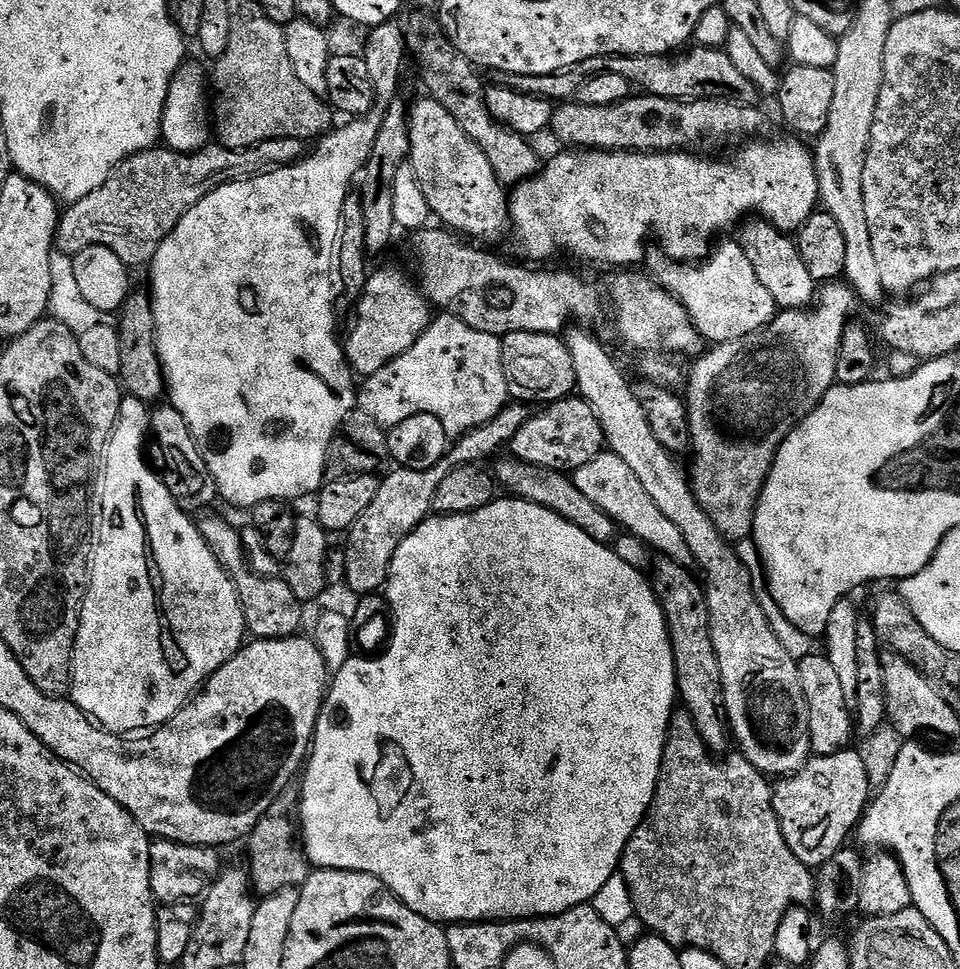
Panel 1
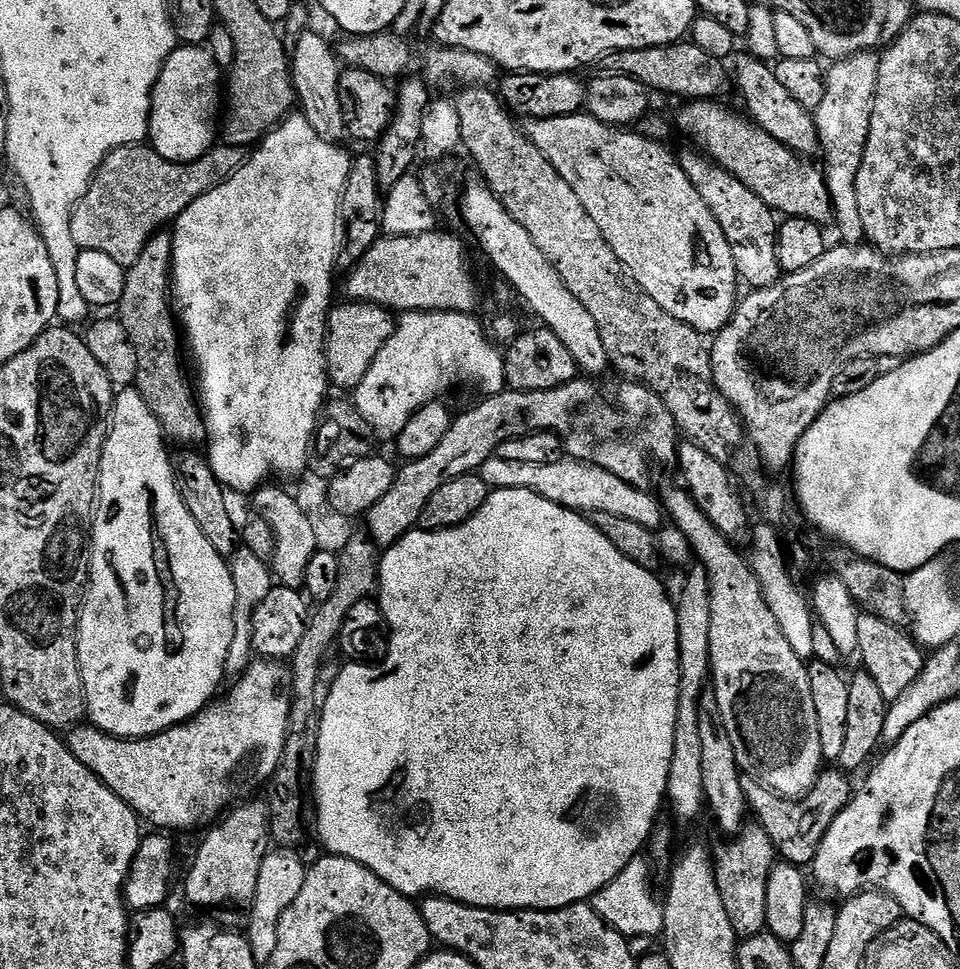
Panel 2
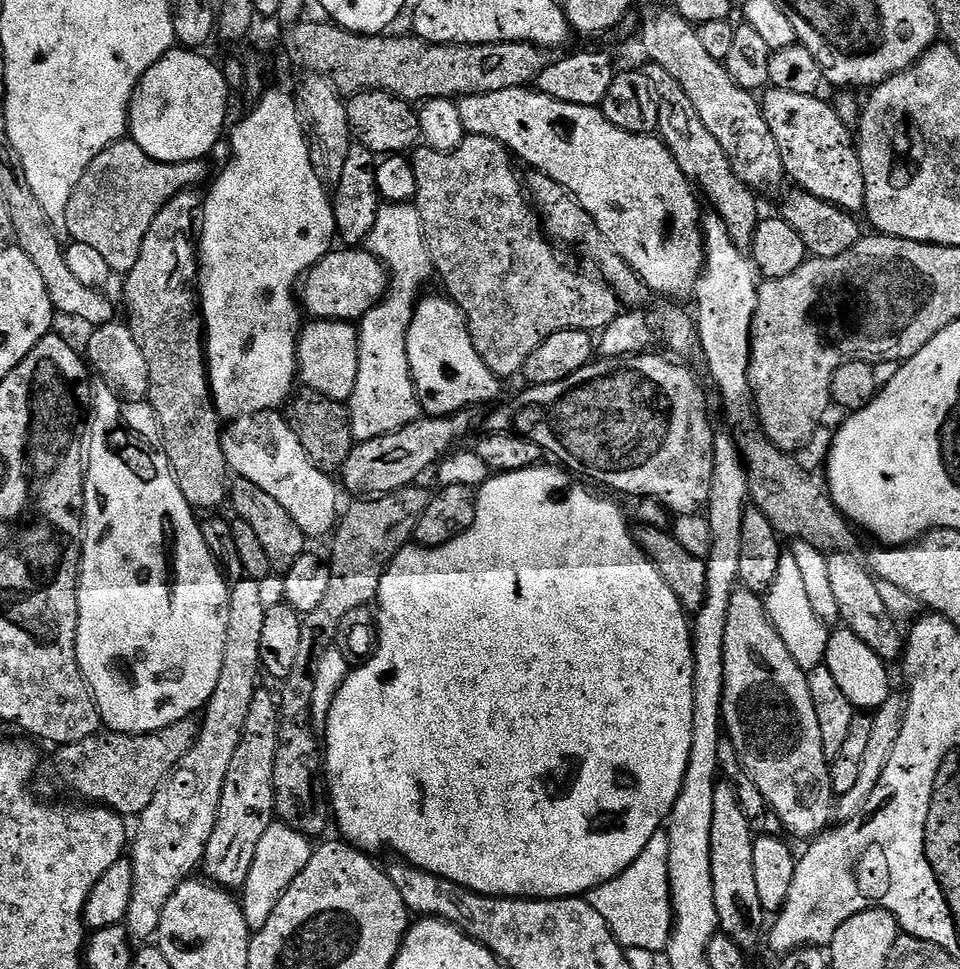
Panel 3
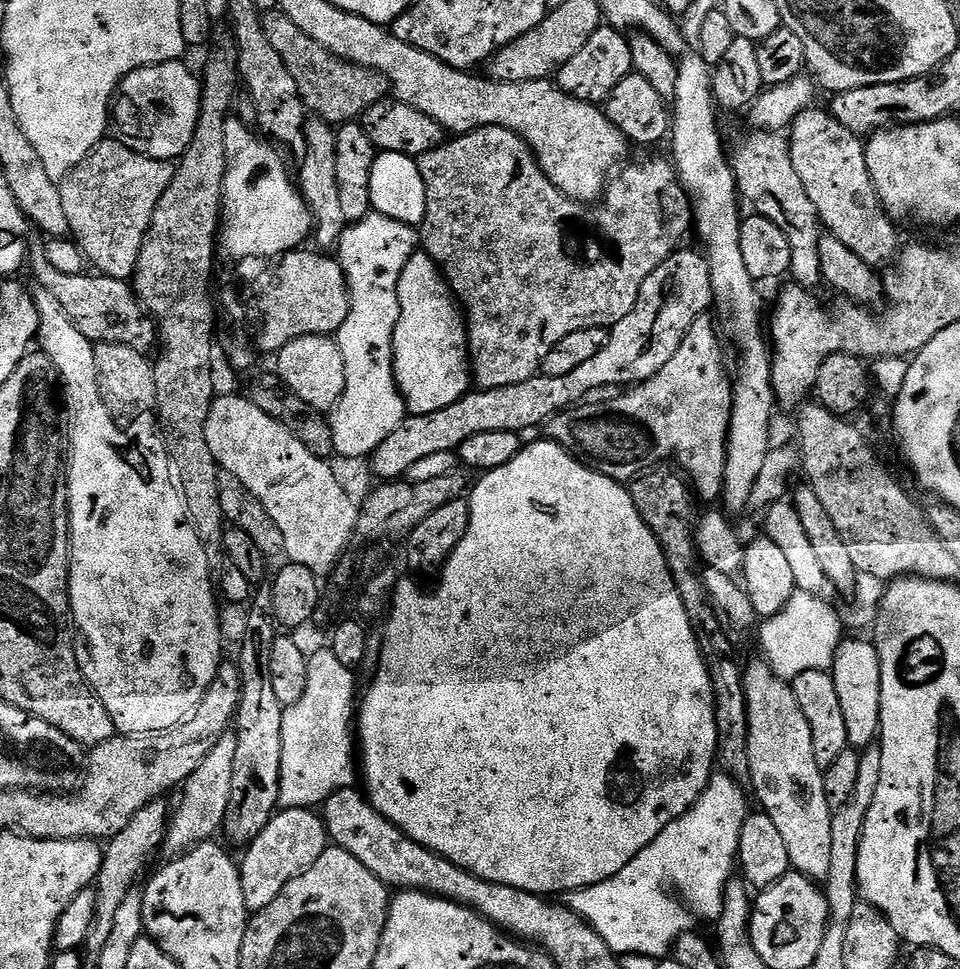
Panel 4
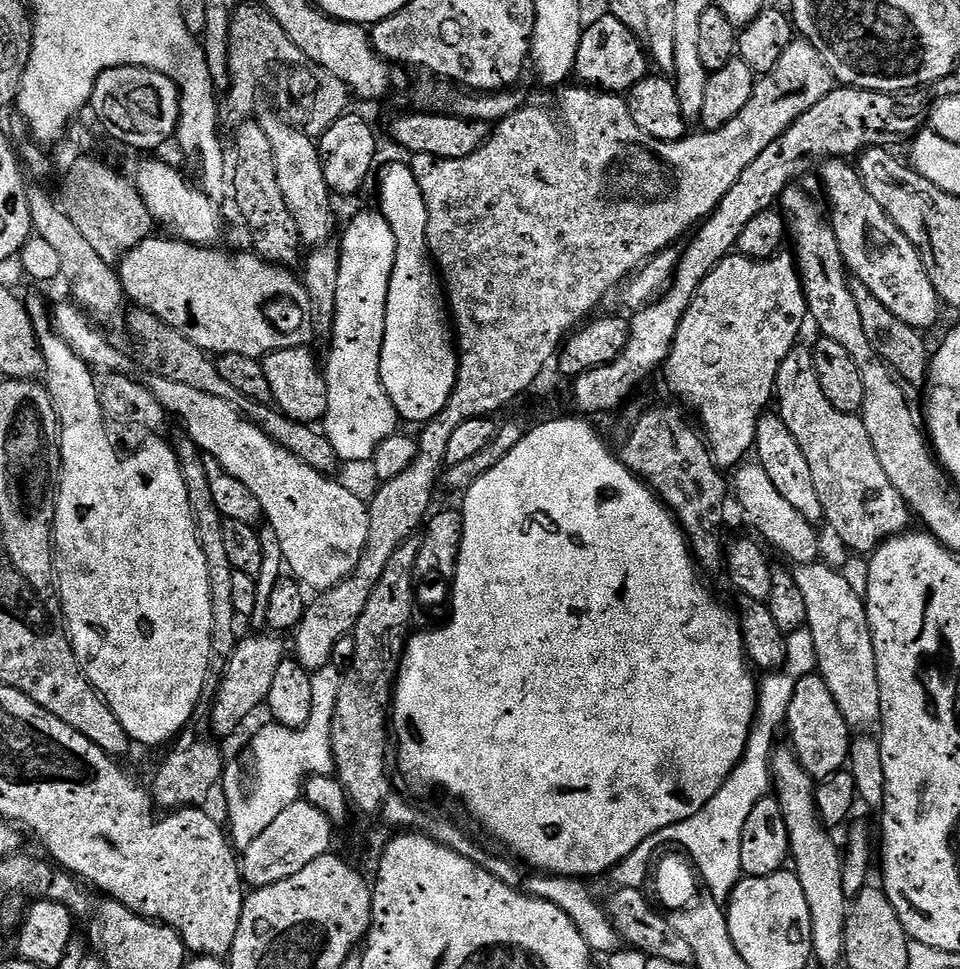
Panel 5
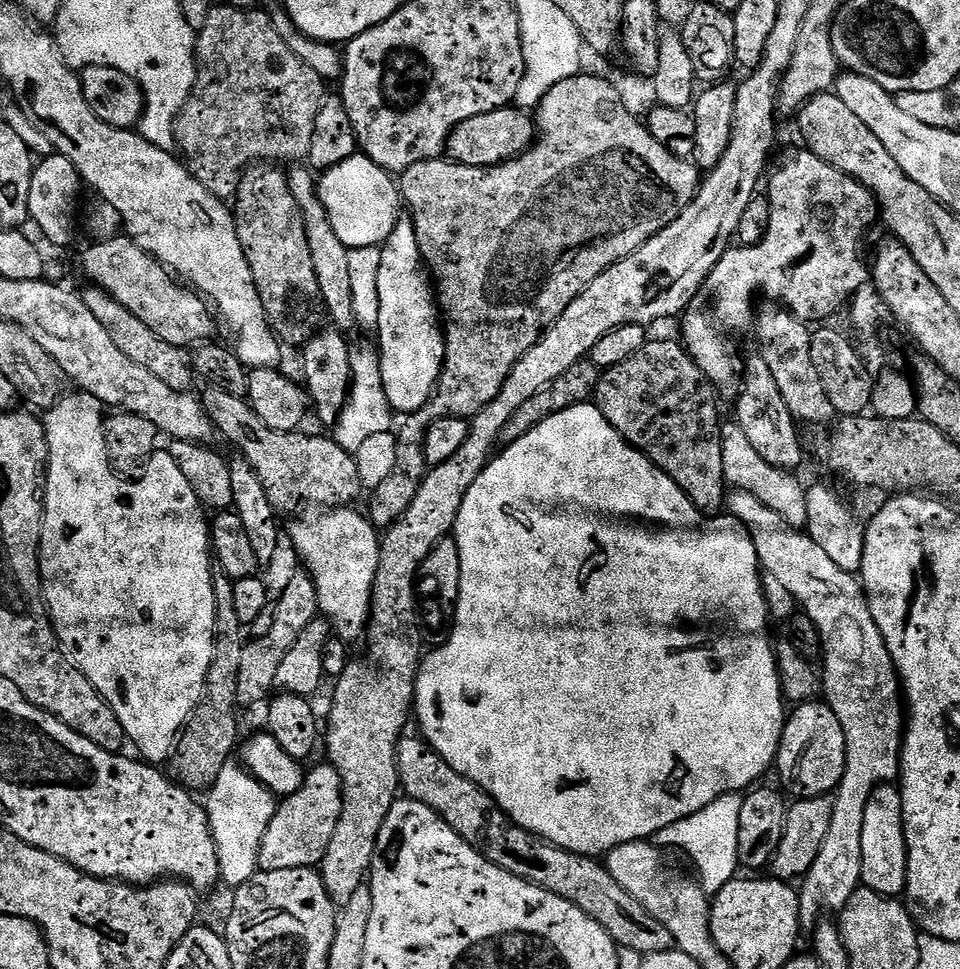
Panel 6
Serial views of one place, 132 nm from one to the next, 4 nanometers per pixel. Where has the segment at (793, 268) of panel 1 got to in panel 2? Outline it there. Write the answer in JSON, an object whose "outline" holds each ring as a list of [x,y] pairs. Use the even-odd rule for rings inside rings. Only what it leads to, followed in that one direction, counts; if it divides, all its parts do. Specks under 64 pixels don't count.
{"outline":[[[695,147],[678,156],[682,170],[690,182],[694,182],[694,190],[702,194],[702,202],[710,206],[714,218],[718,218],[718,226],[722,226],[722,234],[726,234],[726,242],[730,242],[730,250],[734,254],[736,275],[749,285],[749,289],[768,288],[780,279],[780,263],[776,249],[776,234],[778,231],[778,216],[772,211],[750,186],[742,186],[734,174],[722,170],[713,164],[709,156],[701,154]]]}

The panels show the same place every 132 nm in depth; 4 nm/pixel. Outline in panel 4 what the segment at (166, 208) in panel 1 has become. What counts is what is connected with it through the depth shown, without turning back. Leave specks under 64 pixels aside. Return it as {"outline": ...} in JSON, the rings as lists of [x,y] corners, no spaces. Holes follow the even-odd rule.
{"outline":[[[105,138],[74,166],[70,175],[59,181],[71,239],[100,276],[127,281],[135,277],[150,218],[154,218],[154,206],[166,194],[166,186],[170,186],[175,173],[173,161],[143,156],[115,138]]]}

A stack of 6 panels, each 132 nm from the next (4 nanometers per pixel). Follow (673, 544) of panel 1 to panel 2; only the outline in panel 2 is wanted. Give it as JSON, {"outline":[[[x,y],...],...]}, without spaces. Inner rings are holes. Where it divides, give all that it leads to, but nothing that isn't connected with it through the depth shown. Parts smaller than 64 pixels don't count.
{"outline":[[[497,454],[478,469],[478,475],[489,490],[530,490],[572,512],[618,514],[618,518],[630,518],[630,522],[638,522],[653,530],[659,529],[662,524],[662,504],[657,497],[655,500],[648,490],[622,482],[618,474],[610,474],[610,470],[602,470],[602,466],[581,460],[561,458],[554,462],[510,462],[510,458]]]}

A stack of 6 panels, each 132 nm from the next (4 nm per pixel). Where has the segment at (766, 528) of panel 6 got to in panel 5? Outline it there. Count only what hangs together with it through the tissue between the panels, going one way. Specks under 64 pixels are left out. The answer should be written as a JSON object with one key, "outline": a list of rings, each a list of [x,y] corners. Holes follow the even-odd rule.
{"outline":[[[824,562],[801,564],[795,569],[796,585],[806,598],[807,631],[812,633],[816,651],[818,675],[830,686],[842,718],[856,734],[868,734],[879,729],[882,698],[878,686],[878,666],[874,642],[868,625],[865,601],[852,589],[853,581],[827,568]]]}

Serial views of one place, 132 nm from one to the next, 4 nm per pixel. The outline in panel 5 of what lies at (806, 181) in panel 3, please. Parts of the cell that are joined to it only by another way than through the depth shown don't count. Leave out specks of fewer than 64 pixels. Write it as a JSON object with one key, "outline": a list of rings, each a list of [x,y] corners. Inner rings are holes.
{"outline":[[[829,158],[819,165],[819,172],[820,180],[824,183],[824,192],[828,195],[828,204],[832,207],[830,223],[838,238],[838,246],[842,250],[844,265],[849,273],[860,280],[862,286],[866,286],[866,290],[870,290],[870,294],[874,294],[874,298],[878,298],[878,302],[882,302],[882,306],[886,306],[886,310],[894,314],[894,318],[902,318],[906,326],[917,330],[934,327],[940,320],[942,301],[934,290],[934,282],[930,282],[930,274],[922,262],[920,252],[912,245],[910,238],[906,238],[906,234],[898,230],[898,226],[886,214],[886,210],[882,210],[878,202],[874,202],[870,190],[866,190],[862,182],[857,165],[844,158]]]}

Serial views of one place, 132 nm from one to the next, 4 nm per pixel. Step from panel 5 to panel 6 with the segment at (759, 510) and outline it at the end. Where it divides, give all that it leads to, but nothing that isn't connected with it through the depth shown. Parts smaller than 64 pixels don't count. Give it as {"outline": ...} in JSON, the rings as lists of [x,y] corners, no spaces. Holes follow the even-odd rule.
{"outline":[[[725,423],[721,427],[720,433],[722,434],[722,470],[725,481],[733,489],[741,488],[754,494],[754,498],[758,498],[758,502],[770,506],[770,510],[774,510],[774,514],[782,514],[782,518],[786,518],[786,522],[790,522],[790,526],[801,530],[807,529],[808,493],[805,485],[800,485],[796,474],[786,468],[770,466],[770,462],[766,462],[766,458],[762,458],[762,454],[758,454],[758,450],[754,450],[754,446],[747,440],[746,434],[742,434],[739,424]]]}

